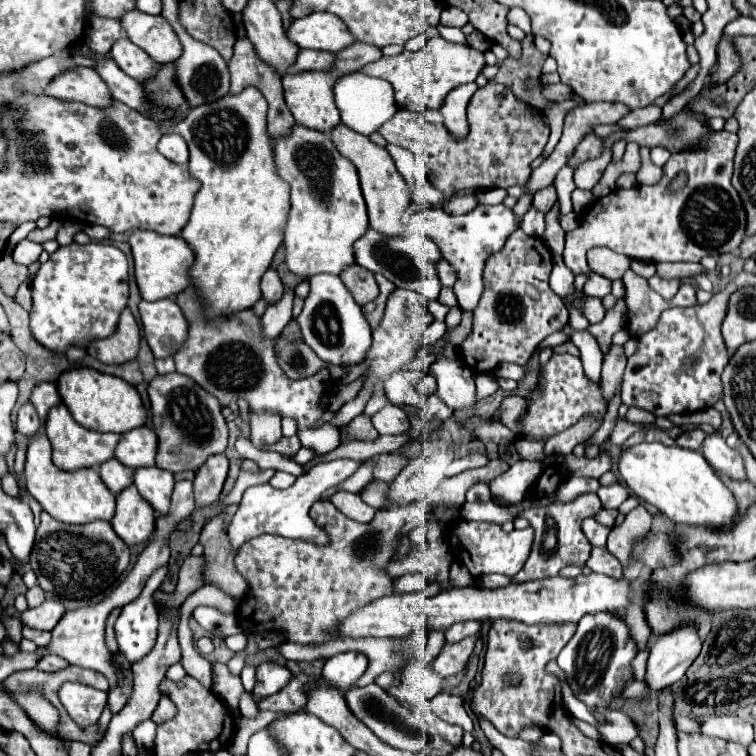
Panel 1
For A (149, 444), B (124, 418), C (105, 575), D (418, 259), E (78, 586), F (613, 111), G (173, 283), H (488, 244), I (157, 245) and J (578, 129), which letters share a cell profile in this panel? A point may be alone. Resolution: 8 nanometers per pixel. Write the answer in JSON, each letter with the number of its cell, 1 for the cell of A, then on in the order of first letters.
{"A":1,"B":2,"C":3,"D":4,"E":3,"F":5,"G":6,"H":7,"I":6,"J":5}

